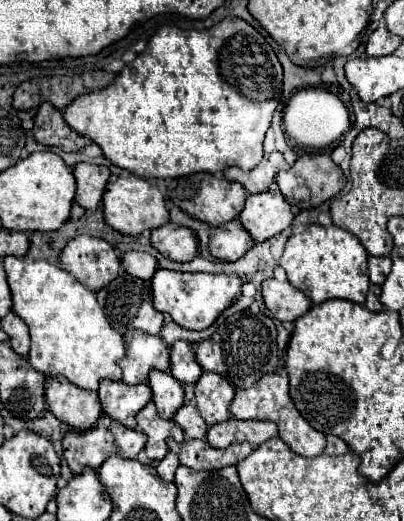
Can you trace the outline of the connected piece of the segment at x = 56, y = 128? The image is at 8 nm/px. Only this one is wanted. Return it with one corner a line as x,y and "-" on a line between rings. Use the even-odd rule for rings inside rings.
43,103
37,109
33,133
35,133
35,139
39,143
61,147
63,151
79,151
79,149
83,149
85,145
91,143
87,137
83,137
77,131
73,131
65,123
63,113
51,103

